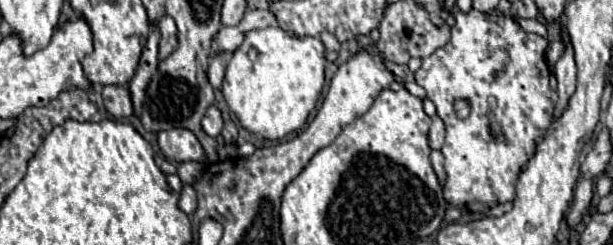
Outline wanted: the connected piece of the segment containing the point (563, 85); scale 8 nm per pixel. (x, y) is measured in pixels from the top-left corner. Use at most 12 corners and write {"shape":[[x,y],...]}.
{"shape":[[566,30],[566,52],[556,62],[558,102],[552,118],[558,118],[576,90],[574,48]]}

